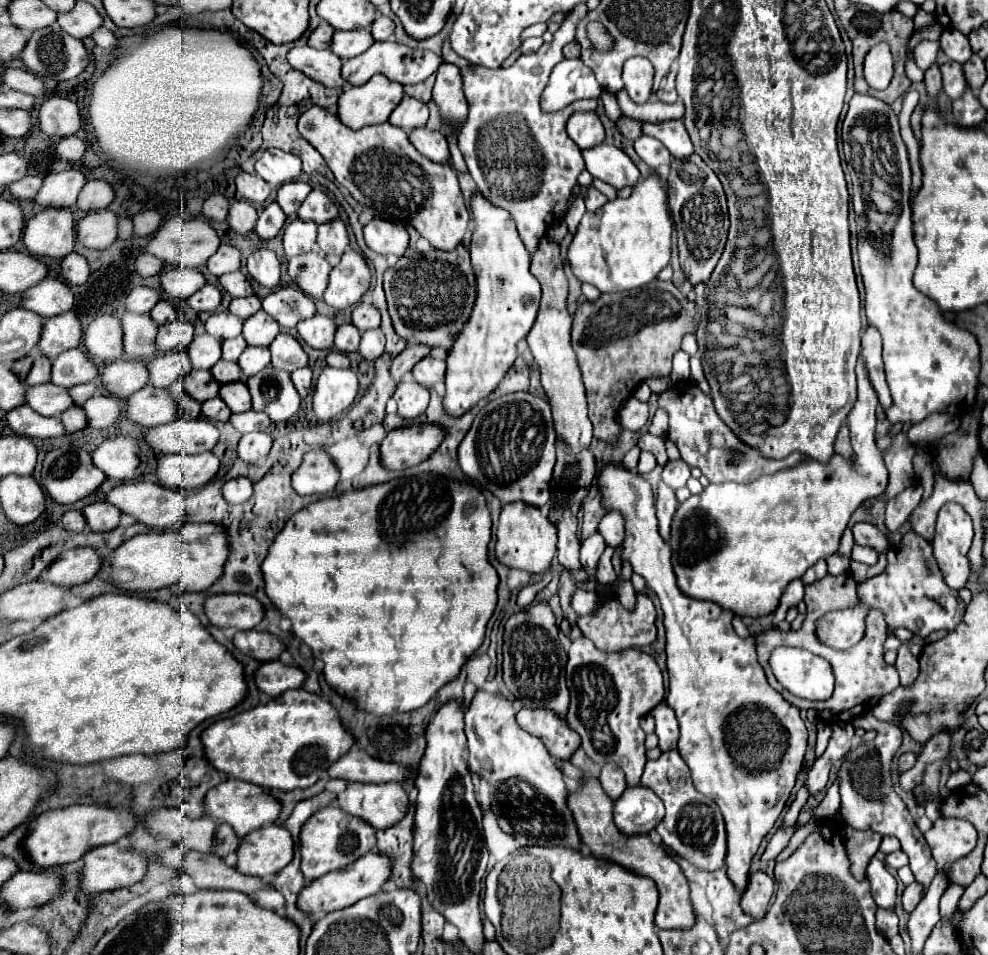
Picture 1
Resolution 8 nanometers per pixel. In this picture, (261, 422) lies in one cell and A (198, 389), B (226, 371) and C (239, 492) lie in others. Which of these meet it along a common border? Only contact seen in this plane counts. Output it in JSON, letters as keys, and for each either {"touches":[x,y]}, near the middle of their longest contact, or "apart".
{"A":"apart","B":"apart","C":"apart"}

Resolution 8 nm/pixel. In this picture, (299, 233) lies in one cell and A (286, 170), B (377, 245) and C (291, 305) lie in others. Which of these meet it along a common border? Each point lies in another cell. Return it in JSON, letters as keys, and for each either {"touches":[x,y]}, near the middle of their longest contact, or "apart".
{"A":"apart","B":"apart","C":"apart"}

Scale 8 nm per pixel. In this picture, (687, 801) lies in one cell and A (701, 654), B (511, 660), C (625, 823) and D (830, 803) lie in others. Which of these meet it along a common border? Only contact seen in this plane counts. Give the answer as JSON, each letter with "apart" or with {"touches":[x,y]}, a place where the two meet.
{"A":{"touches":[711,800]},"B":"apart","C":{"touches":[660,799]},"D":"apart"}

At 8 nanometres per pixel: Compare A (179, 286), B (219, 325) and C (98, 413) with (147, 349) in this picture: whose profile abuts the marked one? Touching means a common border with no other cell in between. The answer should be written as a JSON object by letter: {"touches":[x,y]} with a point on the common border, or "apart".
{"A":"apart","B":"apart","C":"apart"}

